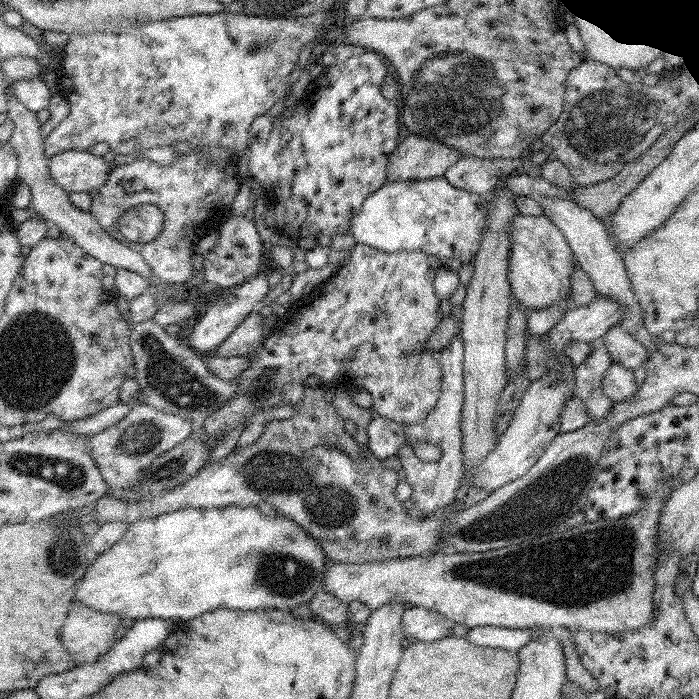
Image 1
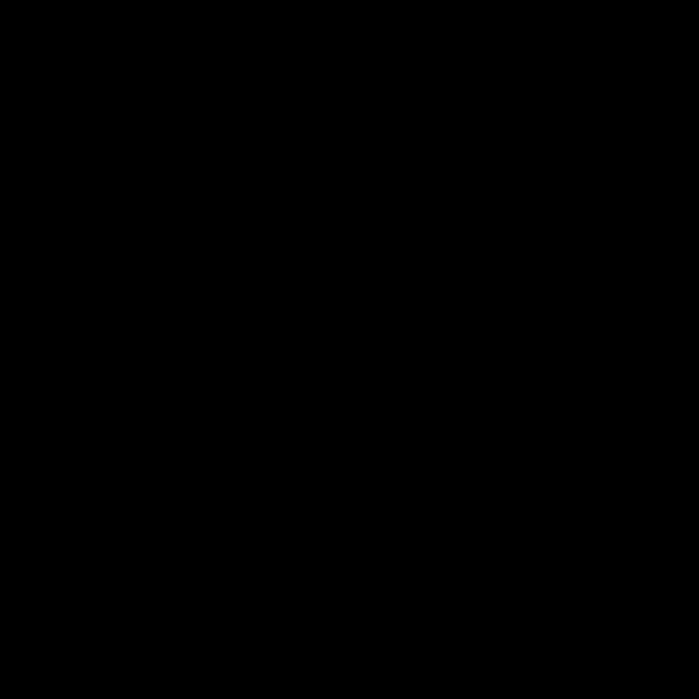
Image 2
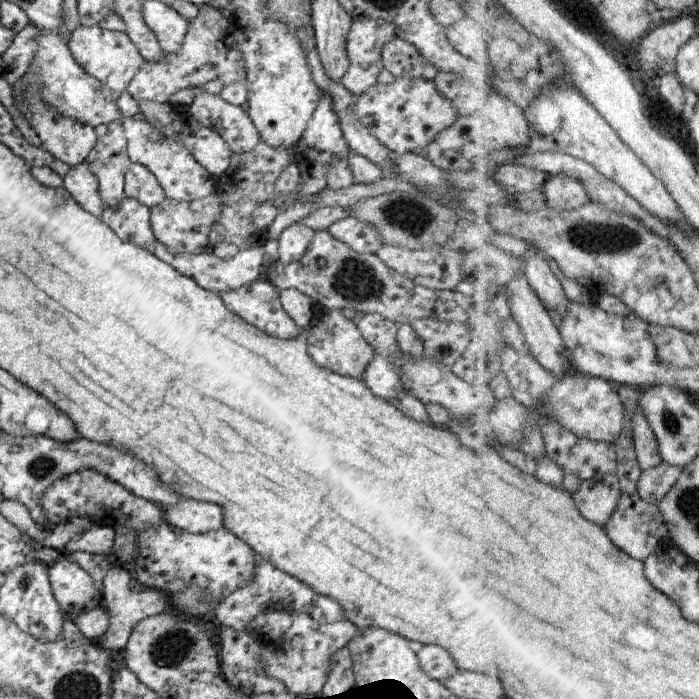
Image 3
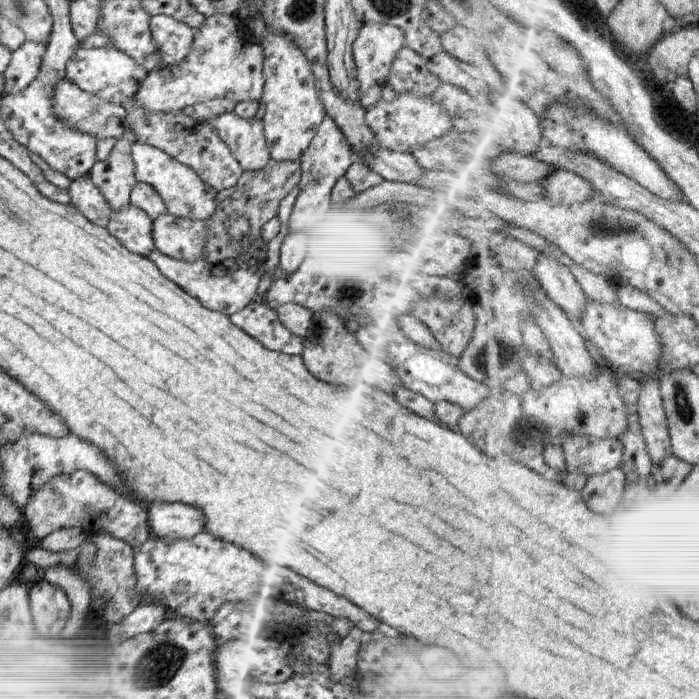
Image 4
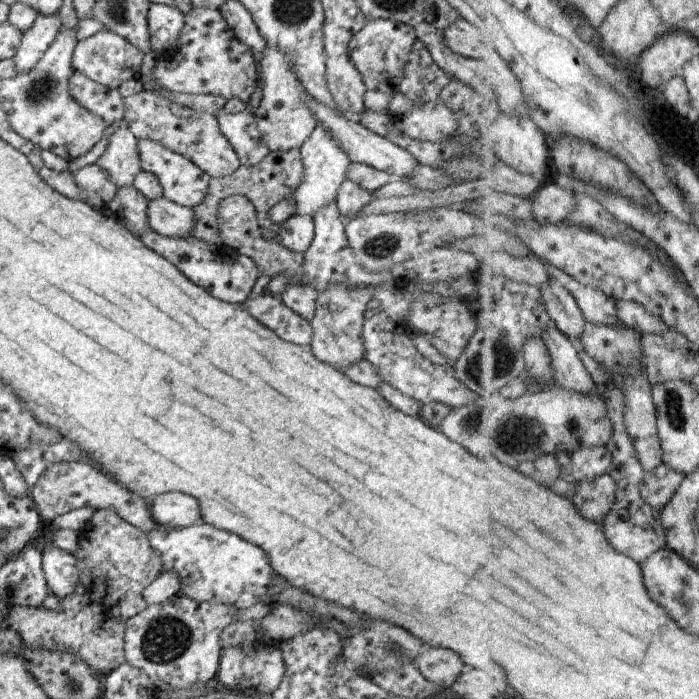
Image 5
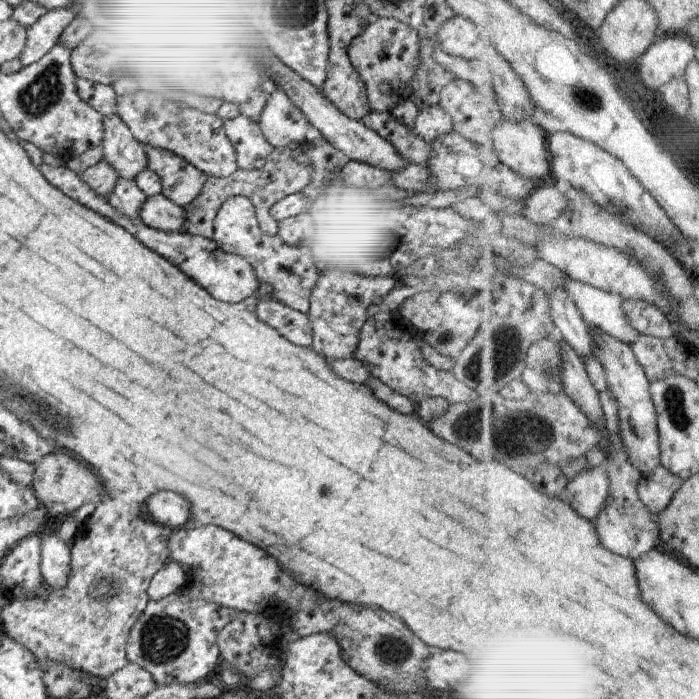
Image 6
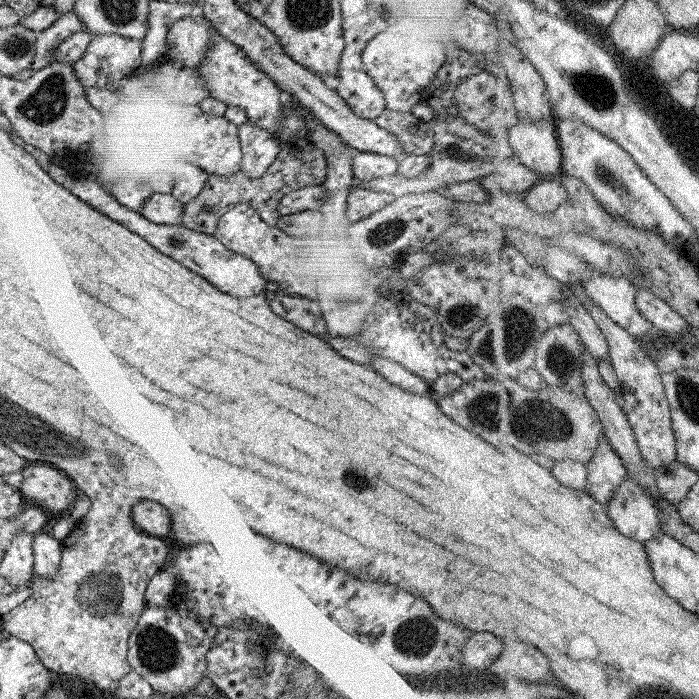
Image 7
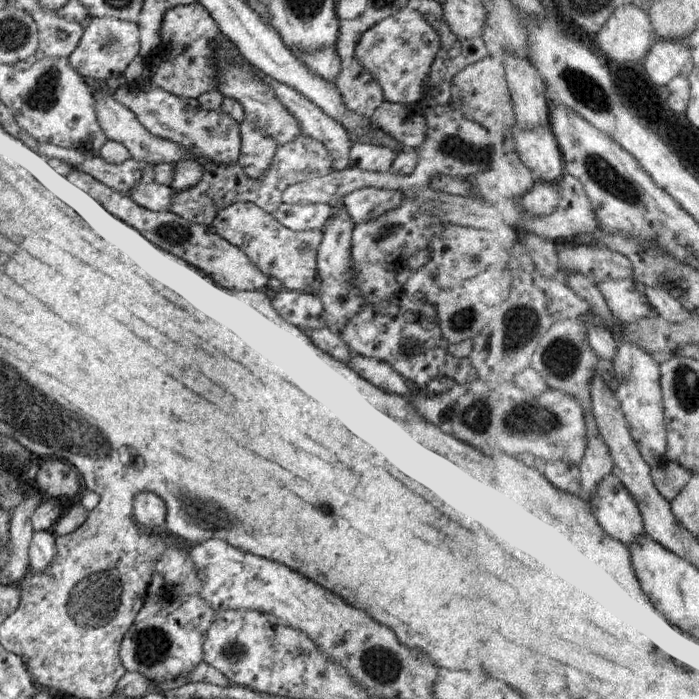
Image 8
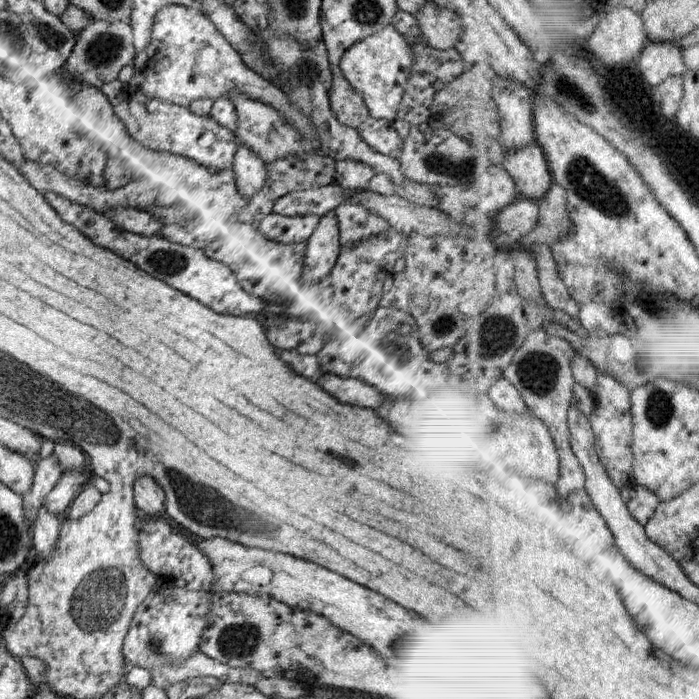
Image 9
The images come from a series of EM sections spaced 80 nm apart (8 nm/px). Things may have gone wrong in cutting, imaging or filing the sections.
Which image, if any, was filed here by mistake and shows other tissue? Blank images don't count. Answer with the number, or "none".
1

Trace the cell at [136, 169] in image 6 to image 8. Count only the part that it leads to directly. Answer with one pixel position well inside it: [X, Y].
[119, 124]

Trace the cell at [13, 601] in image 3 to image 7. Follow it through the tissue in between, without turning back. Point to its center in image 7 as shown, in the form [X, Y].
[18, 568]

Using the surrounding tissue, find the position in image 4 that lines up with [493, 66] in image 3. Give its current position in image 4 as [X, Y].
[494, 77]

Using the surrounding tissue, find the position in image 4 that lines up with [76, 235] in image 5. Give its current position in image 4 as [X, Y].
[77, 244]

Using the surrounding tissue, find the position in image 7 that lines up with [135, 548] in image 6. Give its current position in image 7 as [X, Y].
[128, 557]

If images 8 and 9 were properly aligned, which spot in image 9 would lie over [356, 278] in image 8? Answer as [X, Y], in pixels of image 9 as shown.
[340, 292]

